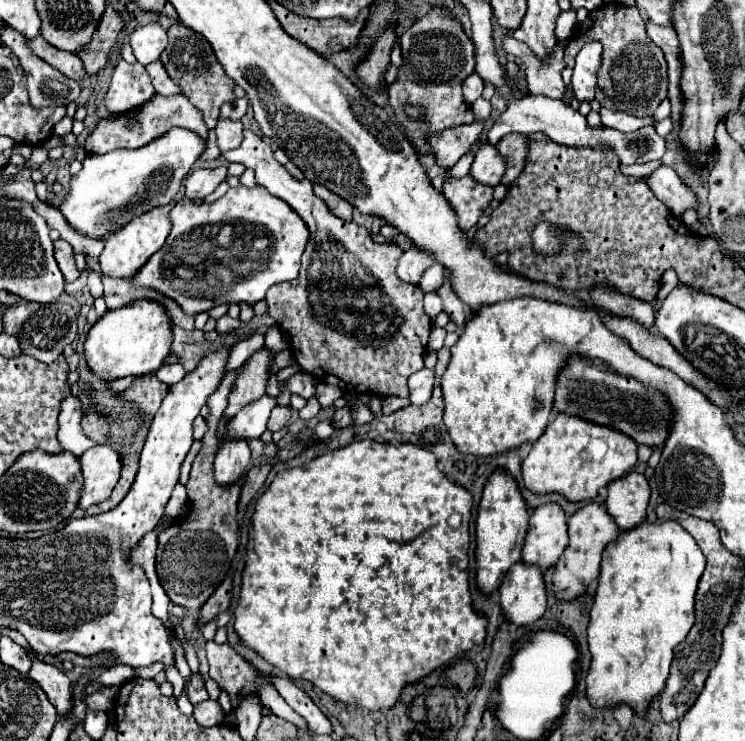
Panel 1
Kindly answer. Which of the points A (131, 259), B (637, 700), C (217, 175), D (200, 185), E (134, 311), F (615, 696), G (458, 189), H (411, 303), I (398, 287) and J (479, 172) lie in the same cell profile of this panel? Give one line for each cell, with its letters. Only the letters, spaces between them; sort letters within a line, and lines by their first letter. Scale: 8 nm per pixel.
A
B F
C D
E
G
H I
J

